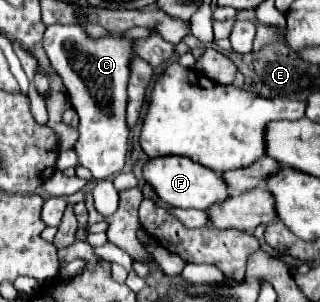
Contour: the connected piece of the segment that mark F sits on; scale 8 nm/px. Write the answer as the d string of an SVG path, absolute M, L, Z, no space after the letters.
M164 156L164 158L152 158L144 164L142 168L144 180L154 188L158 198L174 208L198 208L206 210L216 202L222 202L228 196L226 184L222 180L220 172L208 170L190 158L180 158L180 156Z

